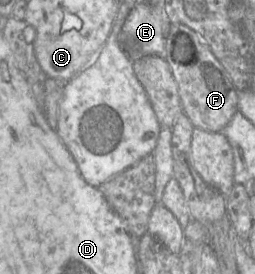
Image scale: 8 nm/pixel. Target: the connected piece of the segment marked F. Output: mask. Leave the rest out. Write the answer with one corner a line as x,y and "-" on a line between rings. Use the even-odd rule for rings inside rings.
170,24
165,59
177,83
183,112
193,126
208,132
221,132
238,111
238,90
209,45
188,26

